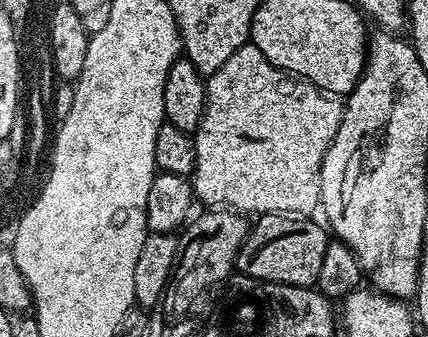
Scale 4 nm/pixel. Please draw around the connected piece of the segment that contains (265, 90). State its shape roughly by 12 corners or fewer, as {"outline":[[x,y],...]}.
{"outline":[[249,43],[206,81],[195,200],[315,214],[345,102]]}

